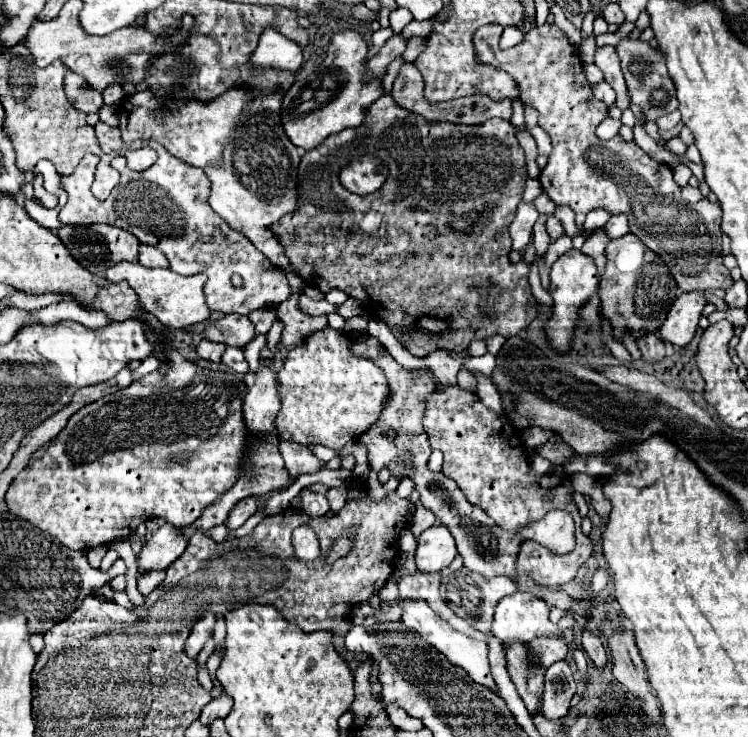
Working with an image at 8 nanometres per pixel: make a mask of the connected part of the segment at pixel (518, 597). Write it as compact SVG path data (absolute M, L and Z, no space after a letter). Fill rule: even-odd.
M514 593L496 605L492 633L500 641L532 641L536 637L558 637L558 625L548 619L550 607L530 593Z

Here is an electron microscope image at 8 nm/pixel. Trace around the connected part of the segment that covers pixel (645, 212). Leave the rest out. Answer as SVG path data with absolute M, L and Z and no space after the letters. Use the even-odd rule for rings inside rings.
M554 23L534 27L526 33L524 43L506 51L498 47L500 33L500 25L484 25L474 33L476 59L510 73L518 81L520 99L538 109L538 123L554 143L554 179L542 181L544 193L556 205L568 205L576 213L578 227L582 227L586 213L592 209L604 209L610 215L624 213L630 221L630 233L664 259L682 291L728 289L732 279L720 255L720 205L702 199L702 203L692 207L682 199L668 165L648 157L634 141L624 141L620 135L610 141L596 137L596 127L608 117L608 107L592 95L578 49L560 27ZM568 173L570 189L558 185Z

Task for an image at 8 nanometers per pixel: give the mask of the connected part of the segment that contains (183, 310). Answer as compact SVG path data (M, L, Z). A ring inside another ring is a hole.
M122 261L118 265L112 265L106 271L106 279L110 283L126 281L138 293L142 307L168 329L188 329L210 317L210 309L206 307L204 293L202 293L202 287L206 283L204 273L198 273L192 277L182 277L182 275L174 273L172 269L150 269L140 263Z

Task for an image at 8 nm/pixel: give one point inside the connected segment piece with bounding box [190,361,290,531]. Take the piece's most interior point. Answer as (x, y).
(263, 472)

